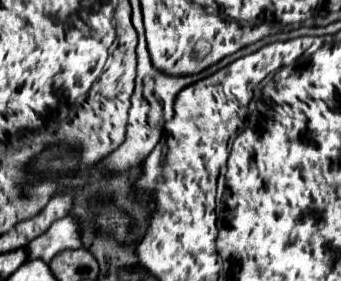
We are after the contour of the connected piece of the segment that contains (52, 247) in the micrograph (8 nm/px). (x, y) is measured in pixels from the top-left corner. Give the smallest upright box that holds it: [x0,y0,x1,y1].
[28,216,80,264]

